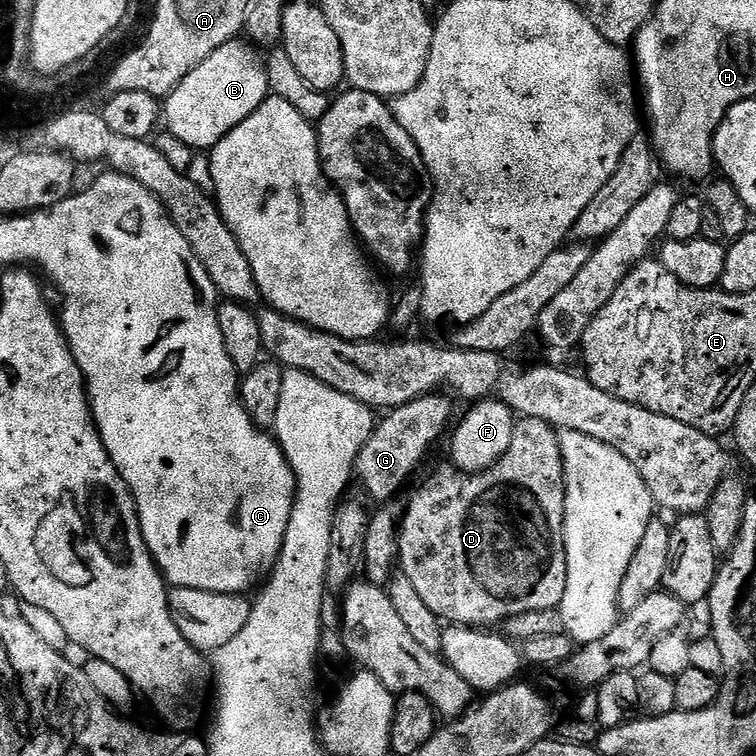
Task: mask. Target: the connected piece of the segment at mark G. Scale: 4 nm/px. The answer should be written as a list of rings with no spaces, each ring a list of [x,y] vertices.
[[[447,395],[423,396],[401,408],[393,408],[384,421],[372,429],[372,437],[362,446],[354,465],[354,476],[364,487],[363,495],[369,501],[388,502],[400,492],[400,487],[408,480],[408,475],[423,462],[432,448],[432,443],[449,431],[452,420],[452,404]]]

